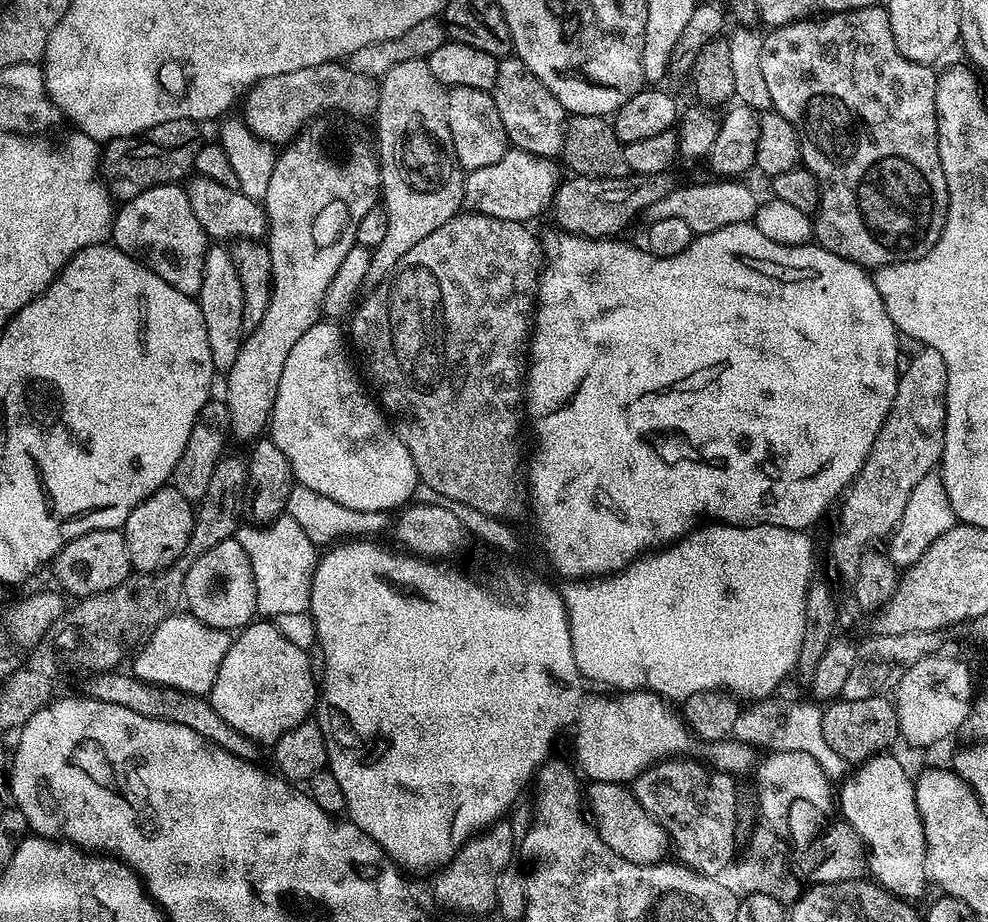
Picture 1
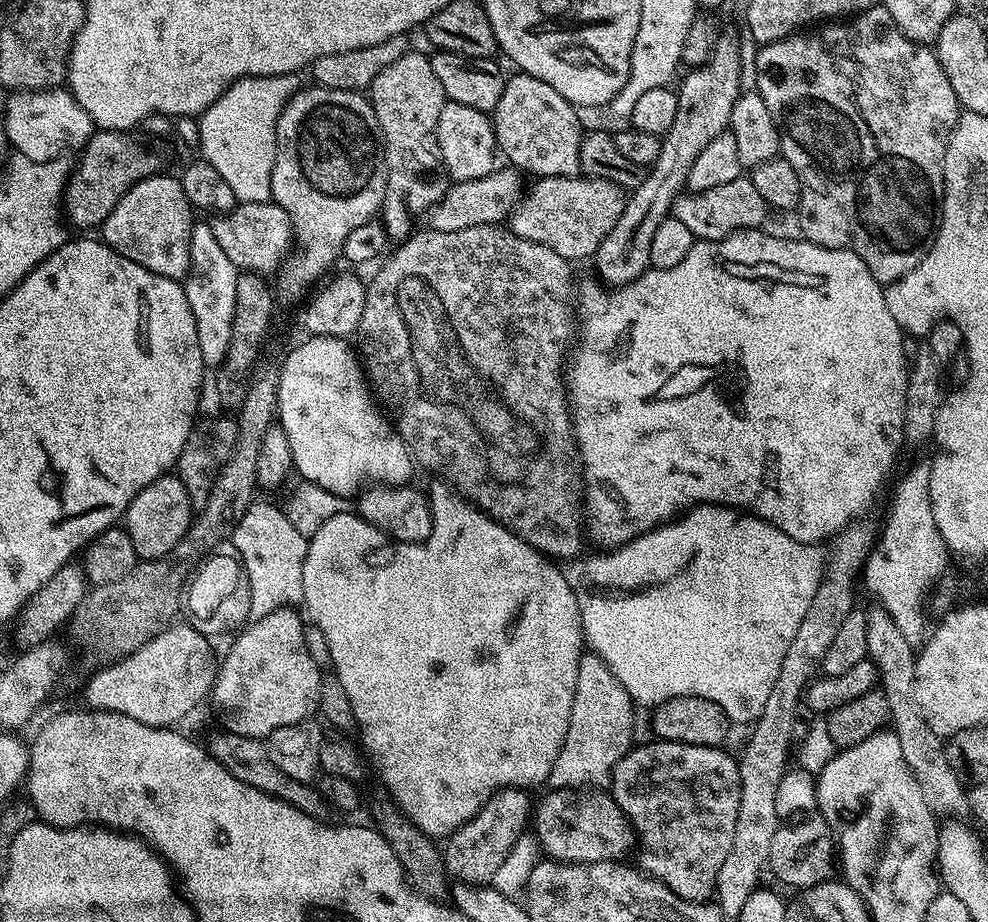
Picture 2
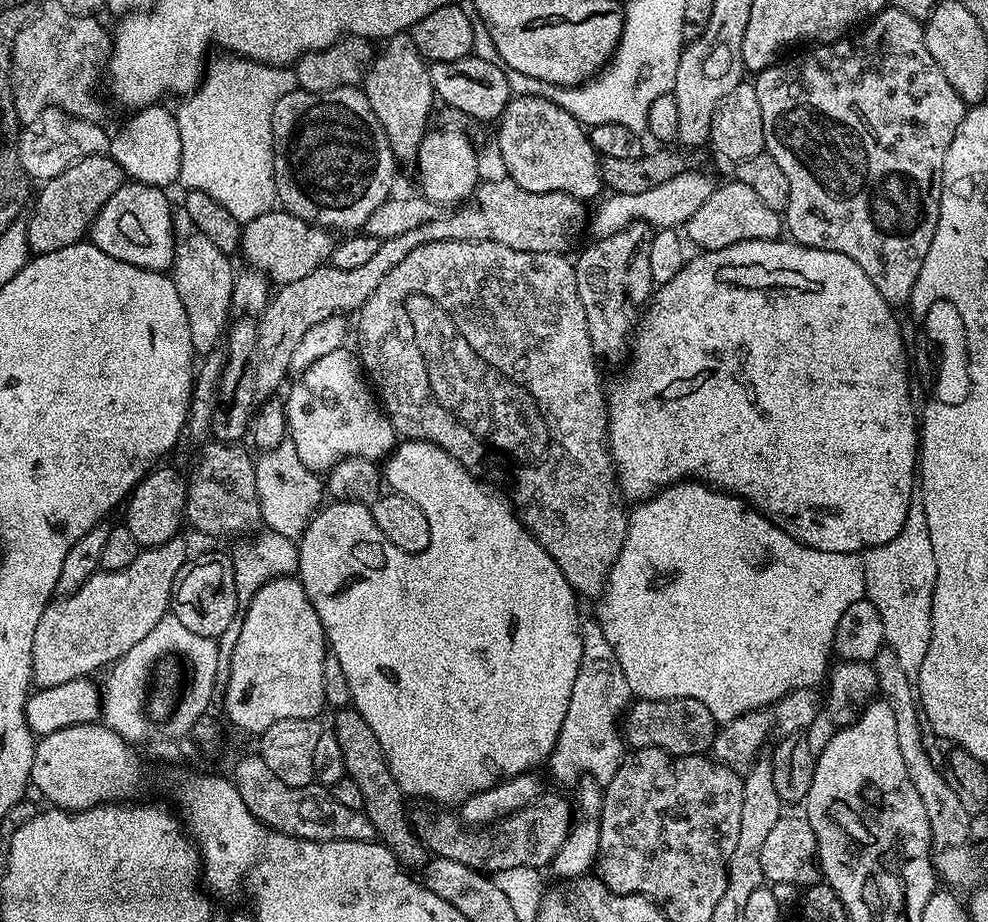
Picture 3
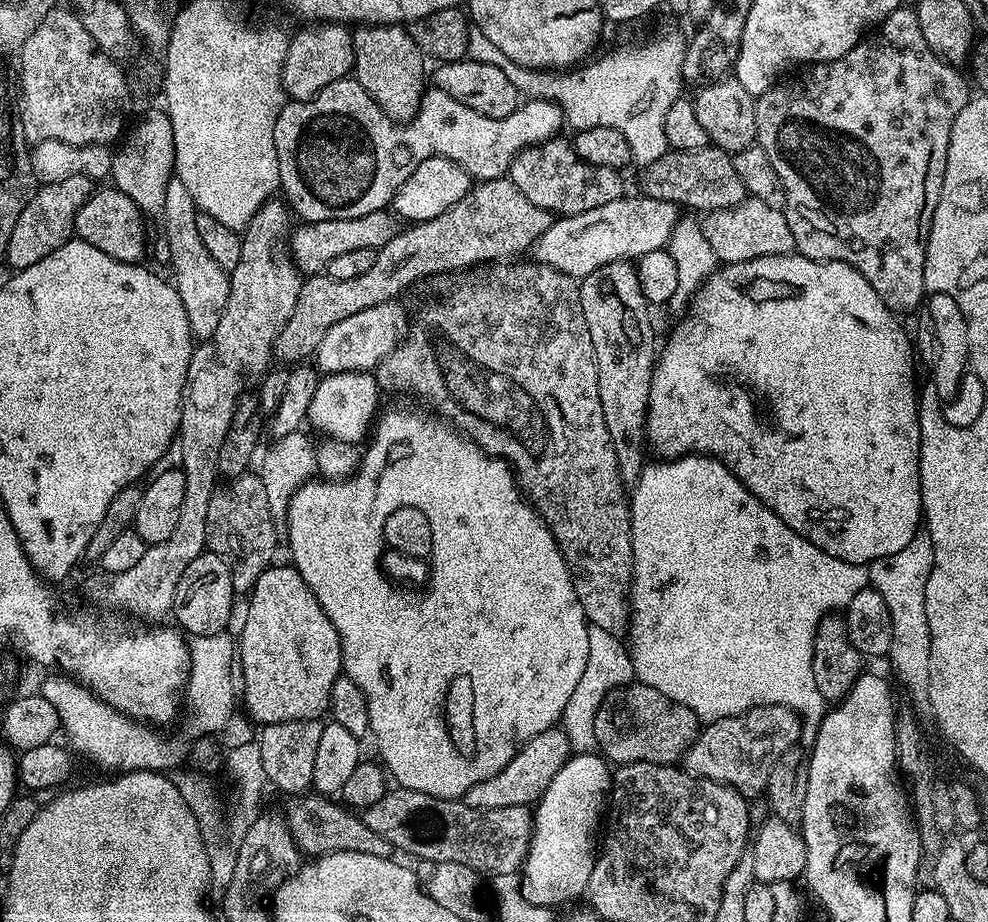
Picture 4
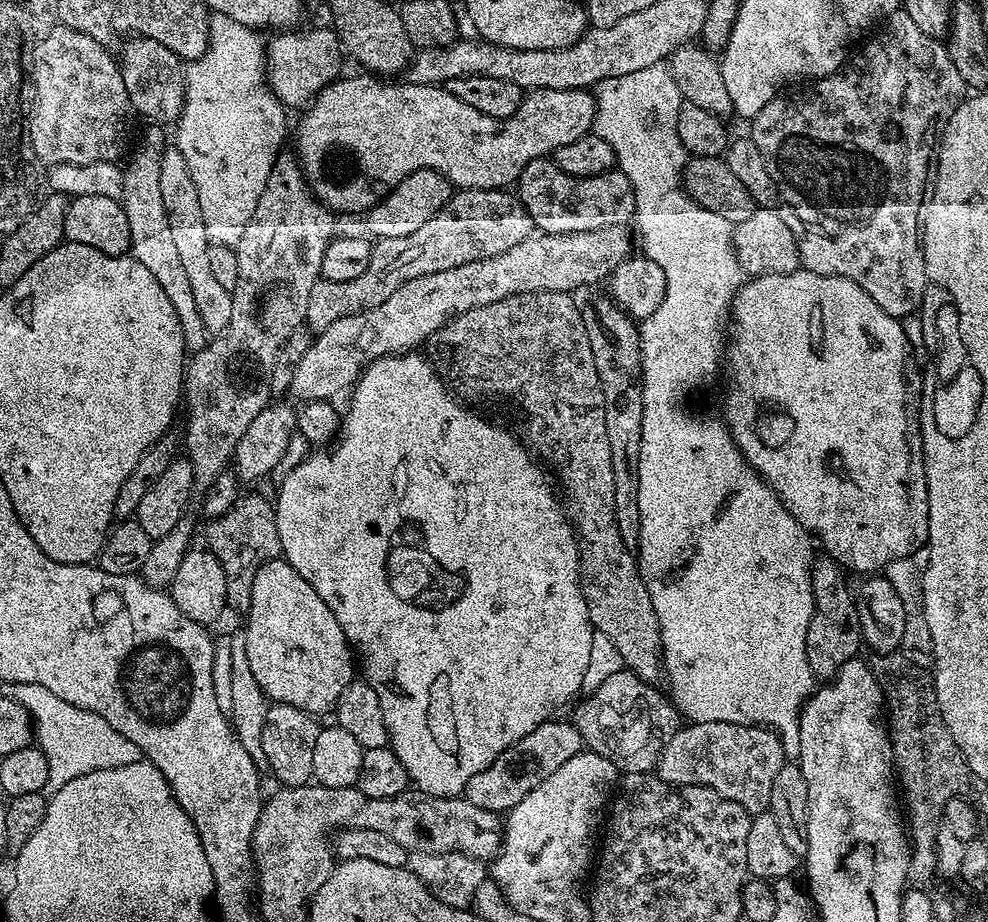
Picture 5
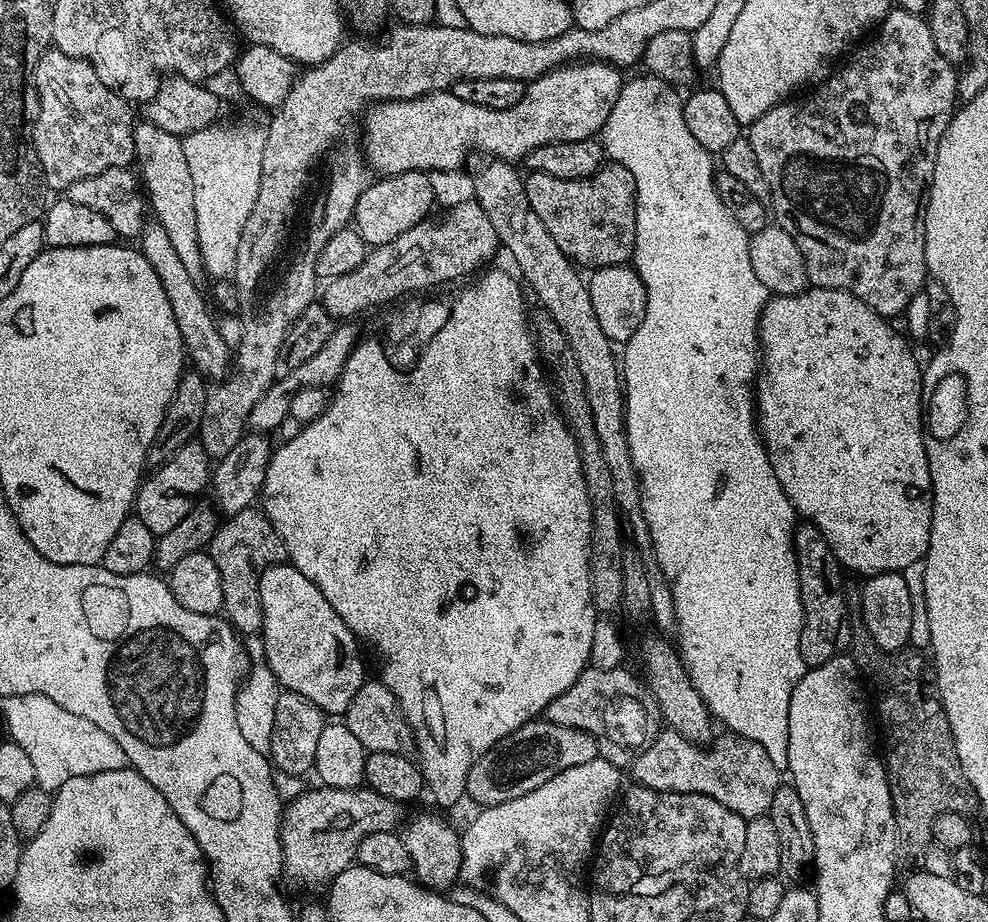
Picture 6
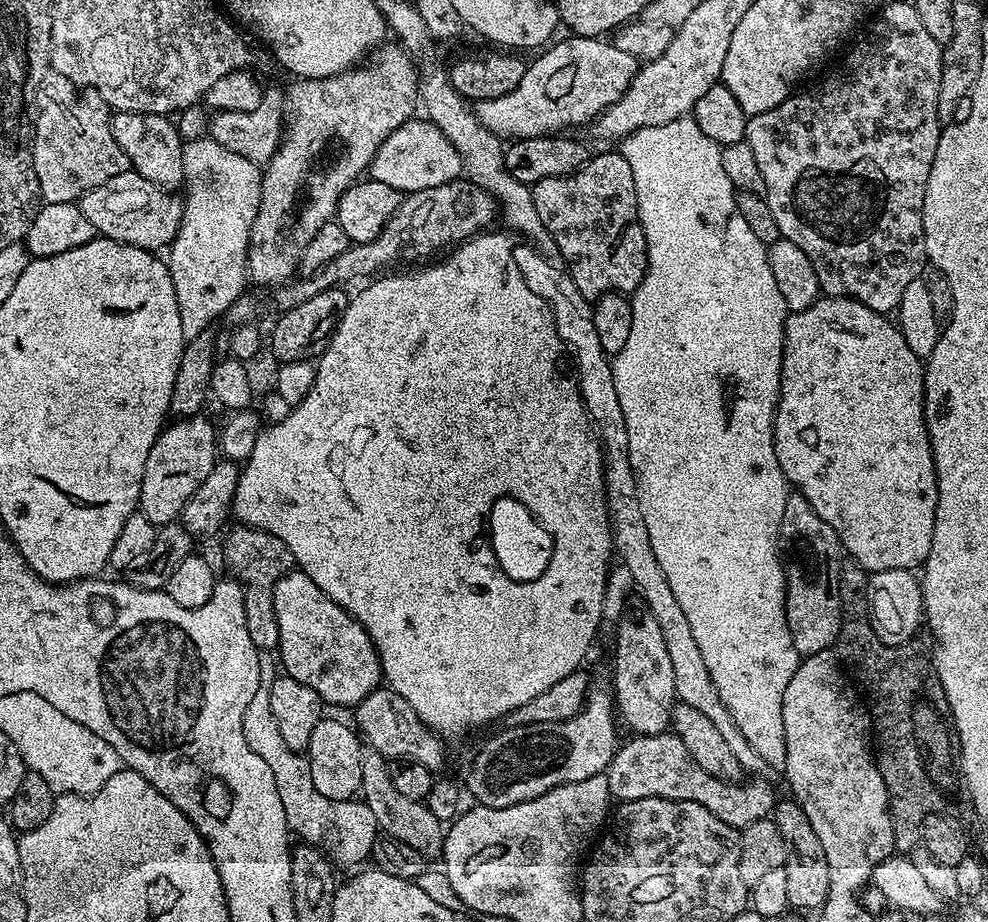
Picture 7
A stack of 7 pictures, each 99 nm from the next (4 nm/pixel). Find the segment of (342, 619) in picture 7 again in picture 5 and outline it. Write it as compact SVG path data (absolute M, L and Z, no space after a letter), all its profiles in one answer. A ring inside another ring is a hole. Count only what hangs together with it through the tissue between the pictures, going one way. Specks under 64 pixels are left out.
M277 558L266 562L254 574L254 595L250 598L246 620L247 661L268 700L274 704L296 706L303 712L331 713L338 698L342 698L342 690L346 690L354 678L354 652L346 634L342 634L342 626L338 626L338 618L334 618L334 614L330 614L330 606L318 598L318 590L314 590L314 586L310 586L310 582L306 582L306 578L302 578L302 574L298 574L287 560Z

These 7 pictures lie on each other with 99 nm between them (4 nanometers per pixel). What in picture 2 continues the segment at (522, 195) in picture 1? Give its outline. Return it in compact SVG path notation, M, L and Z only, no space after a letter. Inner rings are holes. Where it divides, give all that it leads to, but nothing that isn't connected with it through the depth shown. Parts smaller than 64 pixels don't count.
M500 166L482 178L455 181L449 187L448 193L433 208L428 209L427 227L434 230L466 230L466 226L500 224L507 221L526 188L526 184L523 184L520 179L522 176L517 169L511 166Z

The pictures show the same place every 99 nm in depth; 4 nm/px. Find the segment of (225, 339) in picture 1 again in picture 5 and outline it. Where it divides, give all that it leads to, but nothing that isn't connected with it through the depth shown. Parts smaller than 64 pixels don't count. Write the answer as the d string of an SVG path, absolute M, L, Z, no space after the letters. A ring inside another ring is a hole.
M168 146L168 149L165 147L161 151L160 164L159 187L166 217L170 222L171 236L174 237L175 246L179 251L179 259L191 283L199 317L202 318L205 330L209 334L219 334L226 330L226 326L230 326L232 294L216 281L210 267L210 241L206 234L206 218L202 218L202 206L198 203L198 189L194 187L194 178L190 178L190 166L186 166L186 158L182 158L175 146Z

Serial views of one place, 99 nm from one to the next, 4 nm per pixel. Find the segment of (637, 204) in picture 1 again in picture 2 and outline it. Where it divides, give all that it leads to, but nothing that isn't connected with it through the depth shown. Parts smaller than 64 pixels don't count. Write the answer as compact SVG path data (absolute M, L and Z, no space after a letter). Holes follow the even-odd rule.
M583 174L541 176L533 184L536 185L533 188L531 185L512 209L510 231L530 242L550 246L554 254L562 254L569 262L595 257L598 246L602 246L602 238L610 234L622 214L625 189L609 180Z

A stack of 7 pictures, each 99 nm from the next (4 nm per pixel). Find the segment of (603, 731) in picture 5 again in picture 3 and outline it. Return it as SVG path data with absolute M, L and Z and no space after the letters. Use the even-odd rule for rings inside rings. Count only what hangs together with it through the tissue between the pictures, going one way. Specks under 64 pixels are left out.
M694 698L636 700L628 708L622 724L622 736L633 749L657 748L672 756L699 756L711 749L718 731L714 714Z

